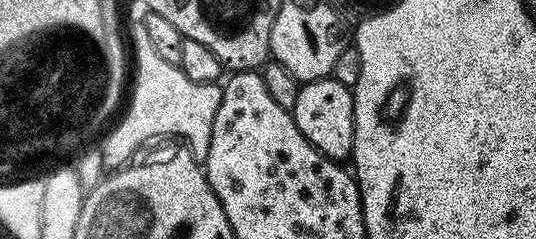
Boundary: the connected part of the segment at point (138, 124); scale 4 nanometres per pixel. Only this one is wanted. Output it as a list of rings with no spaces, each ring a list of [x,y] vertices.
[[[140,17],[132,23],[132,47],[136,50],[136,84],[130,87],[132,100],[128,103],[128,112],[124,116],[121,114],[120,124],[103,136],[105,168],[125,166],[147,139],[156,139],[159,135],[177,135],[180,138],[177,140],[192,148],[193,155],[207,156],[210,133],[214,129],[214,113],[218,113],[218,105],[222,101],[221,84],[190,81],[181,67],[170,64],[158,53]]]

